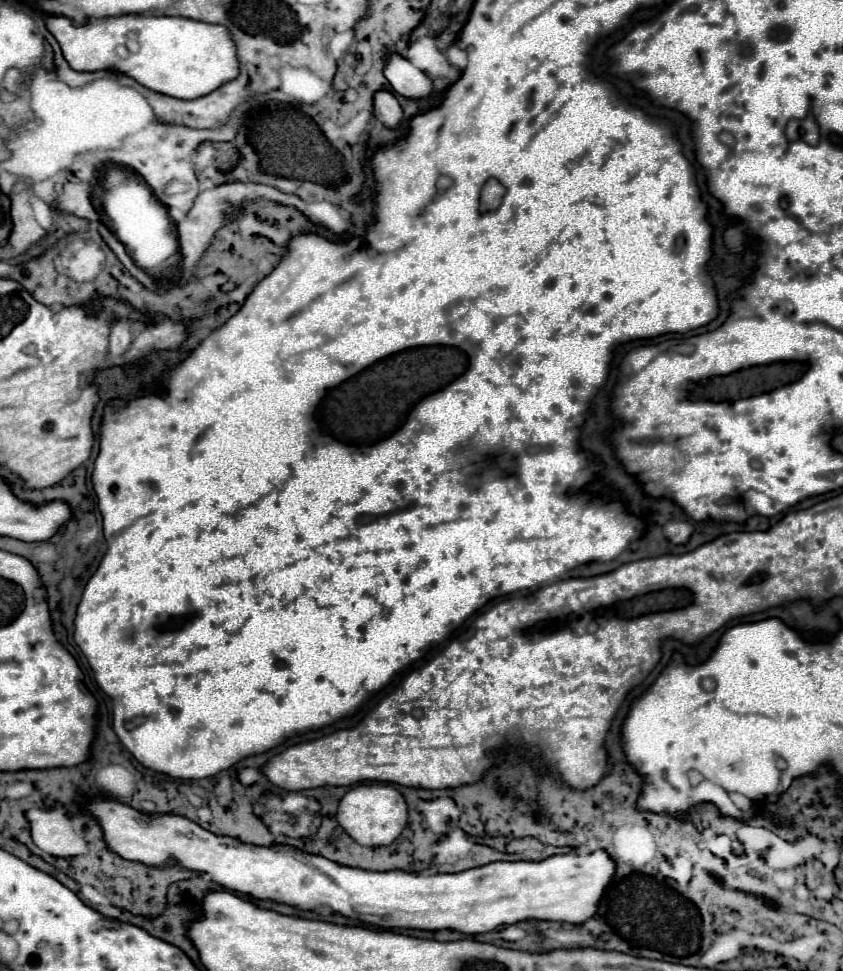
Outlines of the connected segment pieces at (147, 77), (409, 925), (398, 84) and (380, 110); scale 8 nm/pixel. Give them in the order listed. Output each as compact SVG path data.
M42 13L42 19L74 71L114 69L150 91L176 99L204 97L240 75L236 45L224 25L144 13L102 19L86 17L82 23L56 13Z
M96 799L84 805L102 825L106 845L116 851L120 857L130 861L140 861L144 865L162 867L170 861L212 875L216 883L222 887L252 895L256 899L272 899L278 903L286 903L304 911L316 909L320 905L332 907L332 911L362 921L372 923L382 929L454 929L468 935L488 933L498 925L512 925L526 919L546 919L546 921L566 921L566 923L584 923L590 919L596 909L598 901L604 895L606 885L614 877L614 861L604 853L596 851L590 855L552 855L544 861L496 861L484 867L460 871L460 873L408 873L408 871L366 871L360 867L346 867L324 859L320 855L310 855L300 849L288 845L272 845L272 847L256 847L246 845L238 839L214 835L194 821L178 815L146 815L140 813L124 803Z
M390 55L388 65L384 67L384 75L390 81L392 89L406 99L430 99L432 97L432 81L418 67L414 67L408 59L400 55Z
M378 91L374 97L374 117L388 129L398 129L402 123L402 107L388 91Z

